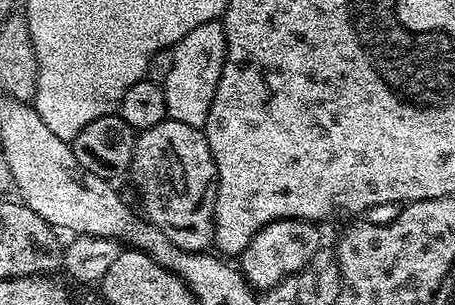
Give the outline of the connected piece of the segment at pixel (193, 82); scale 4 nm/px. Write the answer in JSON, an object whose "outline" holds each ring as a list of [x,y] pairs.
{"outline":[[[218,19],[199,24],[173,46],[174,64],[167,79],[162,83],[166,95],[168,117],[171,120],[203,128],[208,120],[210,105],[217,93],[227,50],[228,37],[225,35],[223,22]]]}

